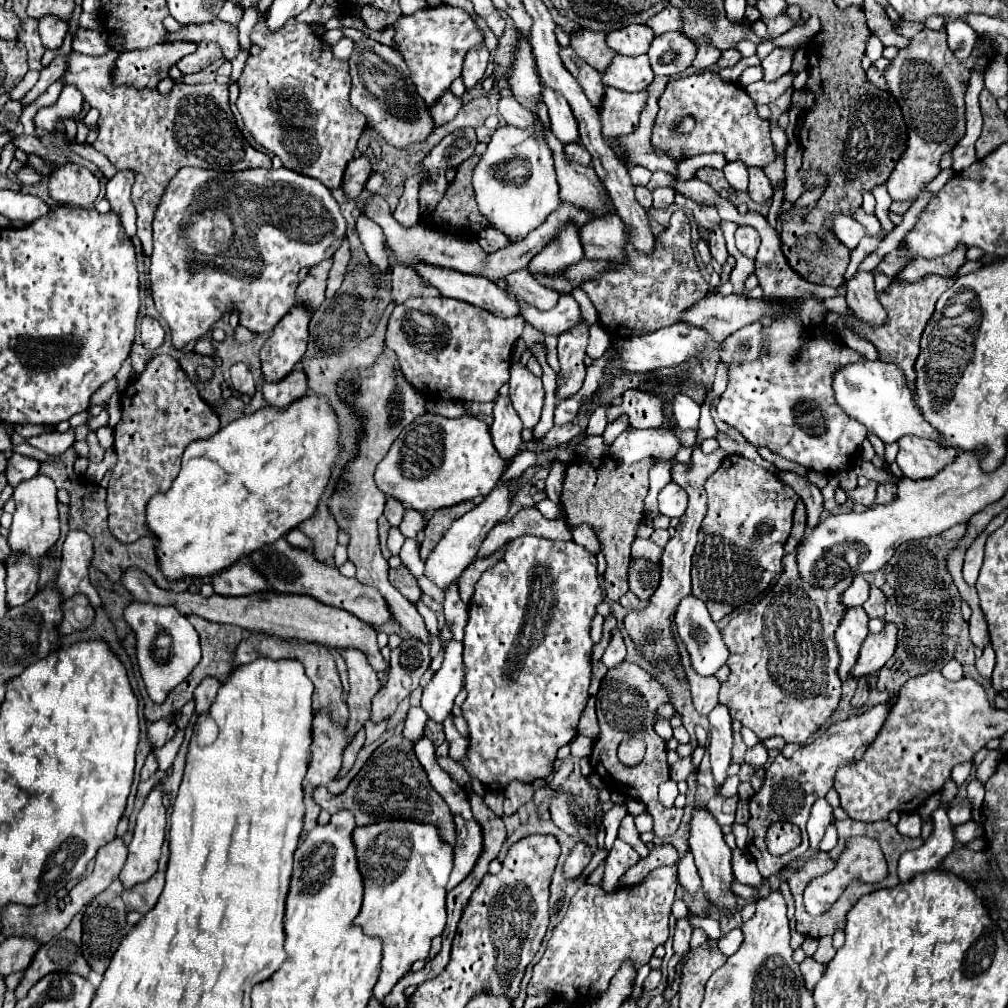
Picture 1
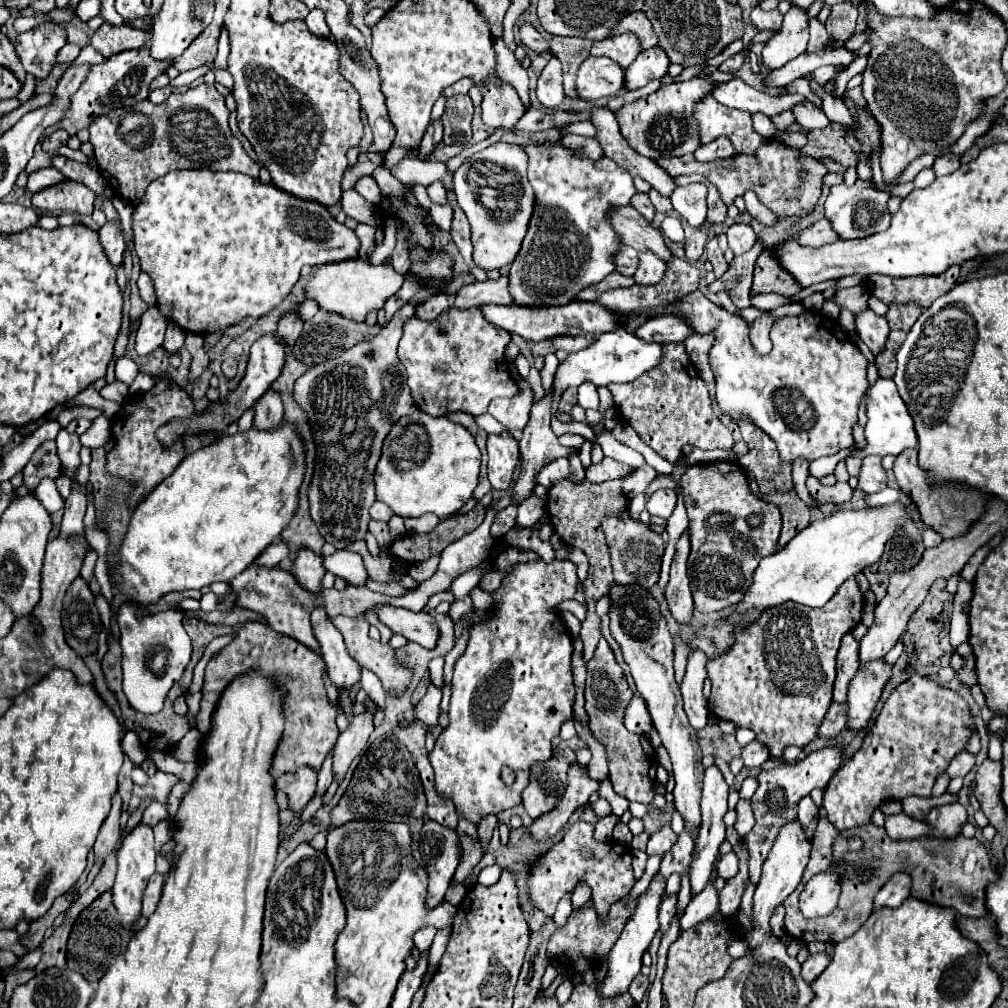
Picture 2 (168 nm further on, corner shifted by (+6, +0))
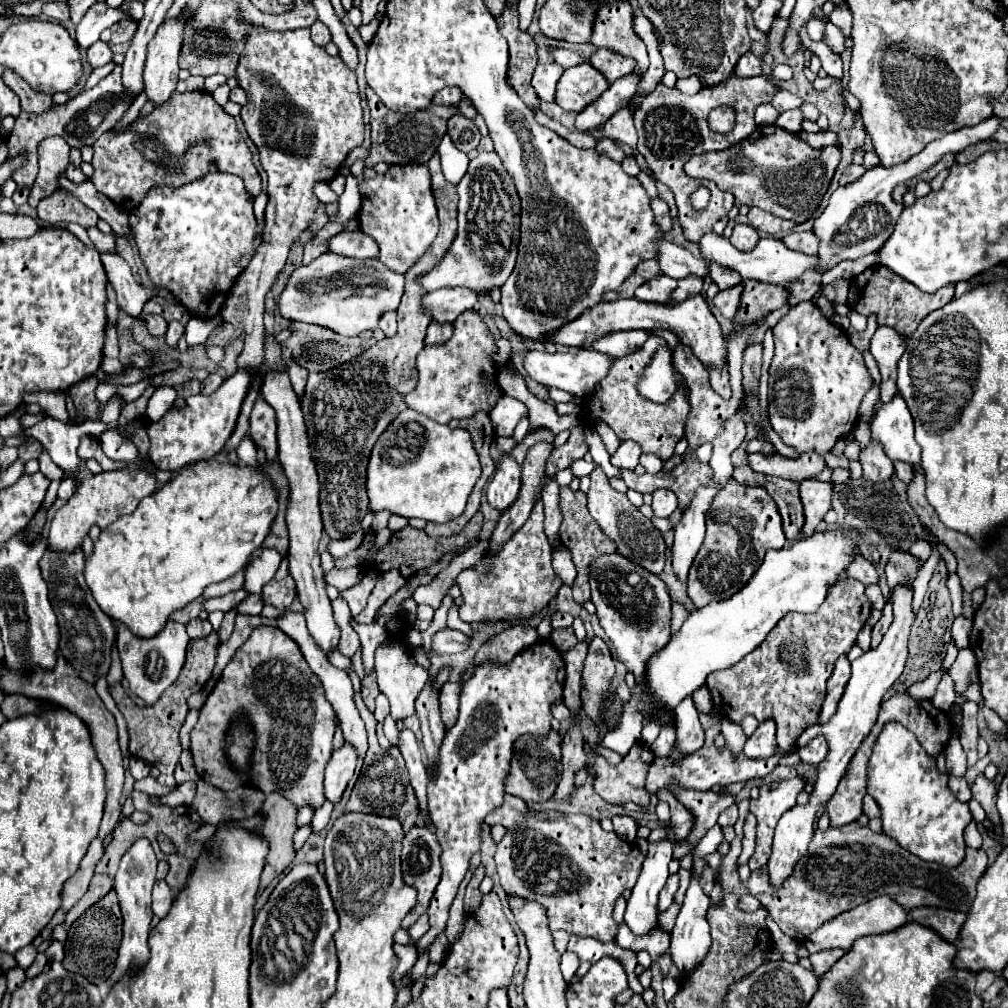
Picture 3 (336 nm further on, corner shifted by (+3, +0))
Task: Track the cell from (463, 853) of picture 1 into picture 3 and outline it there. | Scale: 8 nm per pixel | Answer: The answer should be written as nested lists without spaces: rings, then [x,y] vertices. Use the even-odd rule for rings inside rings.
[[[418,825],[406,833],[402,849],[402,871],[404,881],[418,889],[418,903],[404,919],[404,929],[408,929],[420,915],[426,913],[436,885],[442,877],[440,841],[436,841],[436,833],[426,825]]]

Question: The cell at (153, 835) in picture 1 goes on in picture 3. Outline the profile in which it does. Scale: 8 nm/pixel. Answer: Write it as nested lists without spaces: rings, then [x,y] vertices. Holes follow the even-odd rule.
[[[140,839],[136,841],[122,857],[120,867],[116,871],[114,877],[114,891],[118,895],[120,901],[120,909],[122,909],[122,943],[120,943],[120,951],[118,951],[118,961],[116,961],[116,969],[112,973],[112,983],[116,983],[124,973],[130,971],[132,965],[144,965],[148,961],[148,933],[150,933],[150,921],[152,921],[152,909],[150,909],[150,893],[152,893],[152,885],[156,881],[156,855],[154,849],[150,845],[148,839]]]

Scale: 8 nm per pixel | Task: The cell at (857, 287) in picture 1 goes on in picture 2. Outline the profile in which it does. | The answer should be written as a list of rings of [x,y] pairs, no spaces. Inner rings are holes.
[[[871,309],[855,315],[855,327],[859,339],[869,347],[873,355],[879,355],[885,349],[885,341],[889,335],[889,325],[885,317],[877,317]]]

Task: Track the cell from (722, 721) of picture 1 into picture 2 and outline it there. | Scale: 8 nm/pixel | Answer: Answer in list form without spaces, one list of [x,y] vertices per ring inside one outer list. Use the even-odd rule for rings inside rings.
[[[711,765],[705,769],[705,779],[703,779],[703,797],[701,797],[701,829],[699,829],[699,837],[695,841],[695,849],[691,855],[691,863],[689,863],[689,879],[691,879],[691,897],[695,897],[697,893],[701,893],[711,877],[713,871],[713,863],[719,855],[719,847],[725,841],[725,823],[723,823],[723,815],[727,813],[727,793],[729,793],[729,785],[725,783],[721,771]]]

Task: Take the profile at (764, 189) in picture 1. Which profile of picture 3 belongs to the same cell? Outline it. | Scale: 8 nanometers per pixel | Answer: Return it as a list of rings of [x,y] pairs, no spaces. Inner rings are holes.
[[[750,207],[750,213],[748,213],[748,223],[758,229],[758,231],[766,231],[766,233],[780,233],[780,231],[790,231],[794,227],[792,221],[786,221],[786,219],[780,219],[780,217],[774,217],[772,213],[766,213],[762,211],[760,207]]]

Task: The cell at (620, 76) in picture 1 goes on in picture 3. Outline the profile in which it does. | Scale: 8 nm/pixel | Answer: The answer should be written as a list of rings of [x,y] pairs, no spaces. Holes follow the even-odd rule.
[[[588,61],[580,63],[564,71],[564,77],[558,81],[556,103],[566,111],[582,111],[586,105],[596,101],[608,85],[610,83],[604,81],[604,75],[596,73]]]

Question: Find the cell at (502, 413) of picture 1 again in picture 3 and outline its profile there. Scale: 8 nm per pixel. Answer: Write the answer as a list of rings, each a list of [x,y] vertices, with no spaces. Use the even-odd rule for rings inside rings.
[[[504,453],[496,461],[496,473],[486,489],[488,503],[500,511],[512,505],[520,489],[520,465],[510,453]]]

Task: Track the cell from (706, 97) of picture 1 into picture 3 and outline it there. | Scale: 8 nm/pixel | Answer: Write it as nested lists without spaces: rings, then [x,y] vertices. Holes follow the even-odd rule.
[[[720,105],[720,107],[712,109],[710,115],[708,115],[708,125],[716,133],[728,133],[736,125],[734,109],[726,107],[726,105]]]

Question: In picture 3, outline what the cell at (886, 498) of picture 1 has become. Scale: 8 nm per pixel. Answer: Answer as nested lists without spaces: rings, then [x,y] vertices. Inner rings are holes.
[[[872,441],[862,453],[860,453],[860,465],[864,471],[864,479],[872,483],[888,481],[894,475],[894,465],[886,457],[884,449],[880,443]]]

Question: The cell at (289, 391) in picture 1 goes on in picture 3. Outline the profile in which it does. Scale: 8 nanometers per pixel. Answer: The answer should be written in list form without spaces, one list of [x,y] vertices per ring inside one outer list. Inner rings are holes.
[[[256,399],[256,405],[250,415],[250,437],[262,449],[266,449],[266,457],[274,459],[278,453],[276,445],[276,415],[274,409],[262,399]]]

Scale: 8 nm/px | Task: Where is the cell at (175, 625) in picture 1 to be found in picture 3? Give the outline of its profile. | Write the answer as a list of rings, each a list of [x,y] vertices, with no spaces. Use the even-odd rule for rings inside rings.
[[[170,619],[156,637],[142,639],[142,637],[136,637],[126,625],[118,625],[116,639],[118,639],[120,659],[122,659],[124,679],[126,679],[130,693],[140,697],[146,705],[154,705],[160,699],[160,695],[176,681],[176,677],[180,675],[180,669],[184,667],[186,647],[190,641],[186,627]]]

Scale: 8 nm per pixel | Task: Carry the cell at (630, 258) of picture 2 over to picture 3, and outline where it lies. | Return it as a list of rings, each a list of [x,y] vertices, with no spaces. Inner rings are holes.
[[[648,259],[648,261],[640,261],[640,265],[634,269],[636,275],[644,277],[644,279],[652,279],[654,275],[660,273],[660,267],[658,267],[658,261],[656,259]]]

